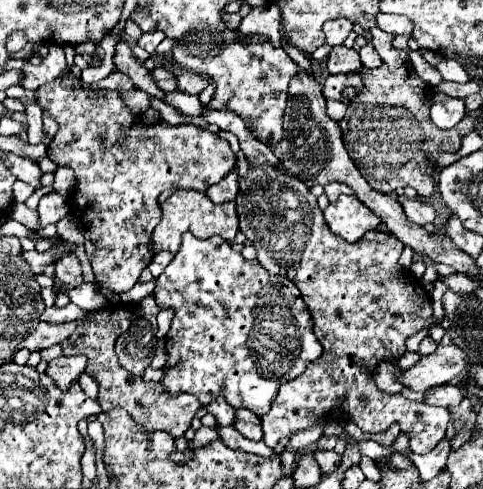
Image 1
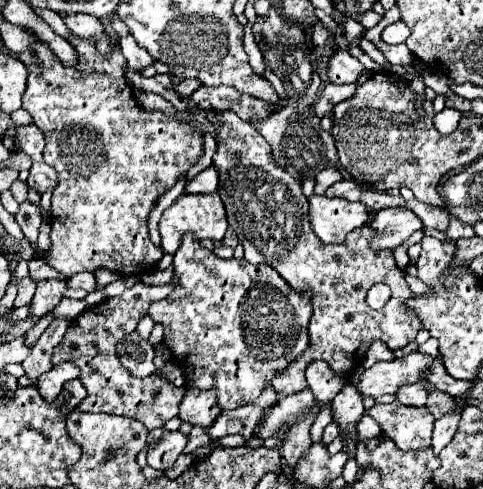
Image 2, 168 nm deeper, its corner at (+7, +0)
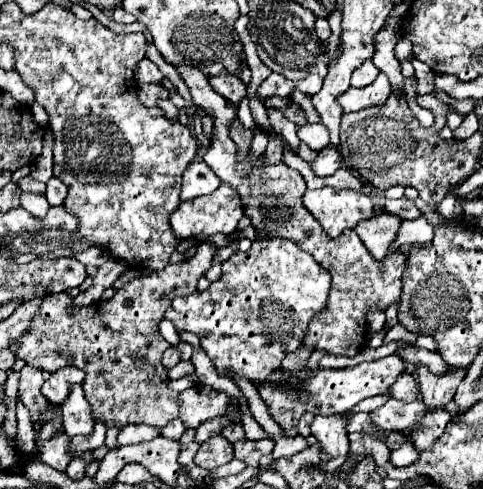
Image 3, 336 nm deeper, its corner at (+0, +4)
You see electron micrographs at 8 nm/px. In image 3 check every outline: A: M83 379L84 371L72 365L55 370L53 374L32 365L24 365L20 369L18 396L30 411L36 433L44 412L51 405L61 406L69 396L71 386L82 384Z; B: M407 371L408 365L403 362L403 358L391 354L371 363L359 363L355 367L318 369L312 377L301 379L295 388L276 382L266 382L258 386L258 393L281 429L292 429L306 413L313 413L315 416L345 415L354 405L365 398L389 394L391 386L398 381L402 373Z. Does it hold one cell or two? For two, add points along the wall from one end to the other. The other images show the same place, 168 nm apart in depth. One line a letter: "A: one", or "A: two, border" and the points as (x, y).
A: two, border (50, 374), (42, 383), (40, 393), (51, 404)
B: one

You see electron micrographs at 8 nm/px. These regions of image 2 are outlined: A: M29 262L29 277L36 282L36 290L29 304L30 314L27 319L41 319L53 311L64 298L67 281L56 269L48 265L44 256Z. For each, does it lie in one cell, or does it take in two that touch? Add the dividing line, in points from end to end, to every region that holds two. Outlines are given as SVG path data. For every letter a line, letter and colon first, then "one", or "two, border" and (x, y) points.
A: two, border (63, 279), (44, 278), (36, 282)

